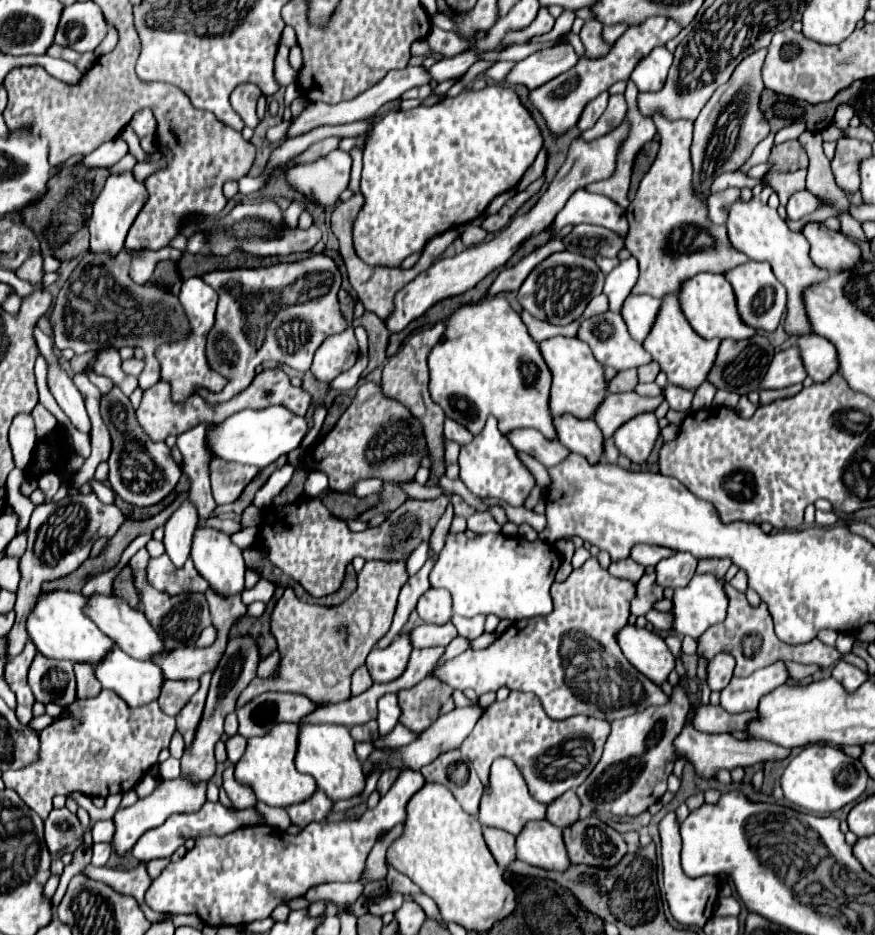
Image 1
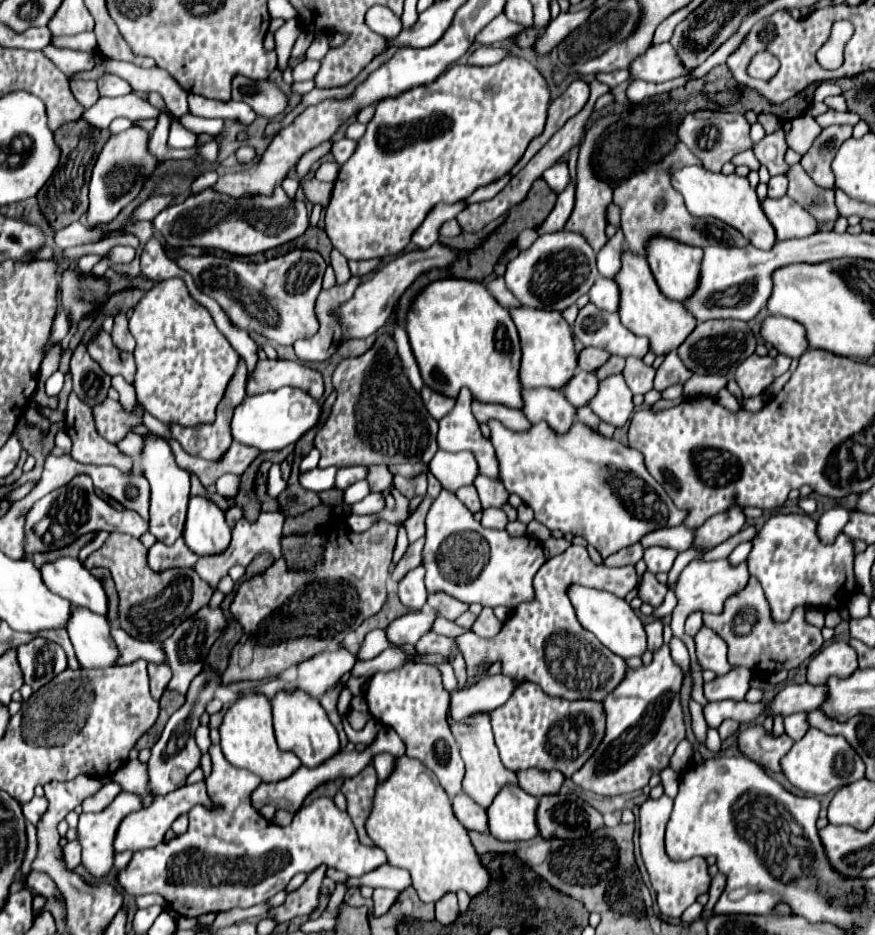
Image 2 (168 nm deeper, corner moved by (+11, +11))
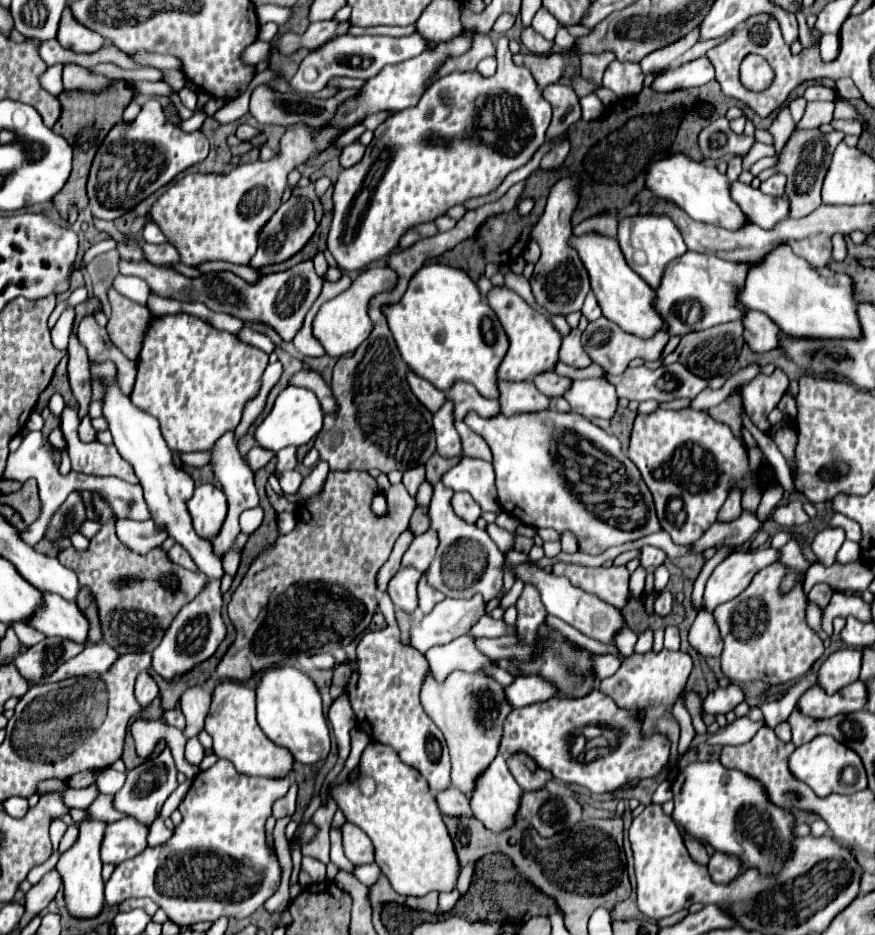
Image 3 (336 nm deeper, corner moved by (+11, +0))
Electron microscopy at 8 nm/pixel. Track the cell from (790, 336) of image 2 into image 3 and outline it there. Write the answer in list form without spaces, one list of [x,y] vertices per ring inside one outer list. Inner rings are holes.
[[[747,310],[743,326],[745,326],[745,342],[753,352],[763,354],[769,350],[777,350],[781,346],[779,344],[781,328],[769,316],[755,310]]]

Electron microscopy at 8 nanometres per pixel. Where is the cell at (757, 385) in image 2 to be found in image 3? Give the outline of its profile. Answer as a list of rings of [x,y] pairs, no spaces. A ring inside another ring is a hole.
[[[775,368],[773,374],[759,372],[739,392],[745,412],[749,414],[753,424],[759,426],[765,434],[769,432],[767,414],[779,404],[779,400],[787,392],[787,386],[789,386],[789,376],[781,368]]]

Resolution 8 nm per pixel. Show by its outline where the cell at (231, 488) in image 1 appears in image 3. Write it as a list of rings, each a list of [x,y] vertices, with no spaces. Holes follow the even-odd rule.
[[[253,446],[253,448],[247,452],[247,464],[249,464],[251,472],[257,472],[259,468],[263,468],[271,458],[273,458],[273,452],[261,450],[259,446]]]

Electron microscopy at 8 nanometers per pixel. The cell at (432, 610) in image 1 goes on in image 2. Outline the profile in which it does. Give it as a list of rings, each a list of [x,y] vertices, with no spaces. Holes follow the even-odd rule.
[[[419,565],[399,581],[399,599],[409,609],[421,609],[427,601],[427,589],[423,583],[423,575],[425,575],[425,569],[423,565]]]

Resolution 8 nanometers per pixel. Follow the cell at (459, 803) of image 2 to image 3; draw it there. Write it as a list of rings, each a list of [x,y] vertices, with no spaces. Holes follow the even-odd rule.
[[[455,786],[437,794],[437,804],[445,816],[455,816],[455,818],[471,818],[473,816],[469,798],[465,794],[461,794]]]

